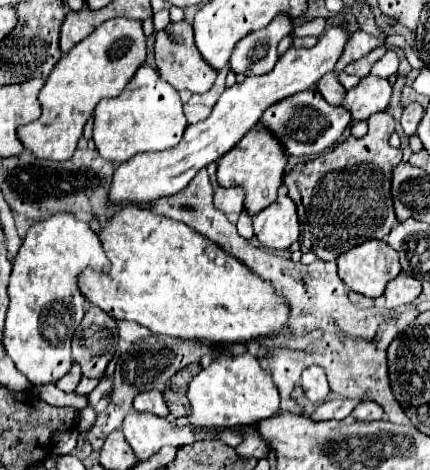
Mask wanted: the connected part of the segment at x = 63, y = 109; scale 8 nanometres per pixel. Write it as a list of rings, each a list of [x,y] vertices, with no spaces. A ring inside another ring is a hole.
[[[130,18],[106,20],[54,66],[38,94],[42,114],[38,120],[18,126],[16,132],[20,142],[40,160],[70,160],[82,136],[82,128],[92,116],[96,104],[102,98],[118,96],[134,72],[144,64],[144,58],[146,36],[142,32],[142,22],[134,22]]]

